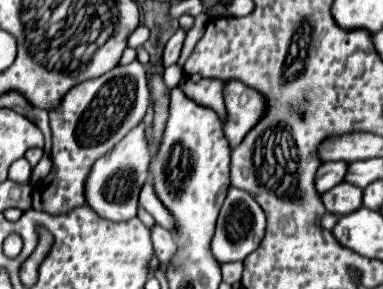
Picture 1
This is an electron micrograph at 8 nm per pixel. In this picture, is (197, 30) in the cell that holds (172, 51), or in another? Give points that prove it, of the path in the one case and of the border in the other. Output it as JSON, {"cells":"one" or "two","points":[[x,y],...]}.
{"cells":"two","points":[[177,63],[181,56],[183,43],[188,31]]}

